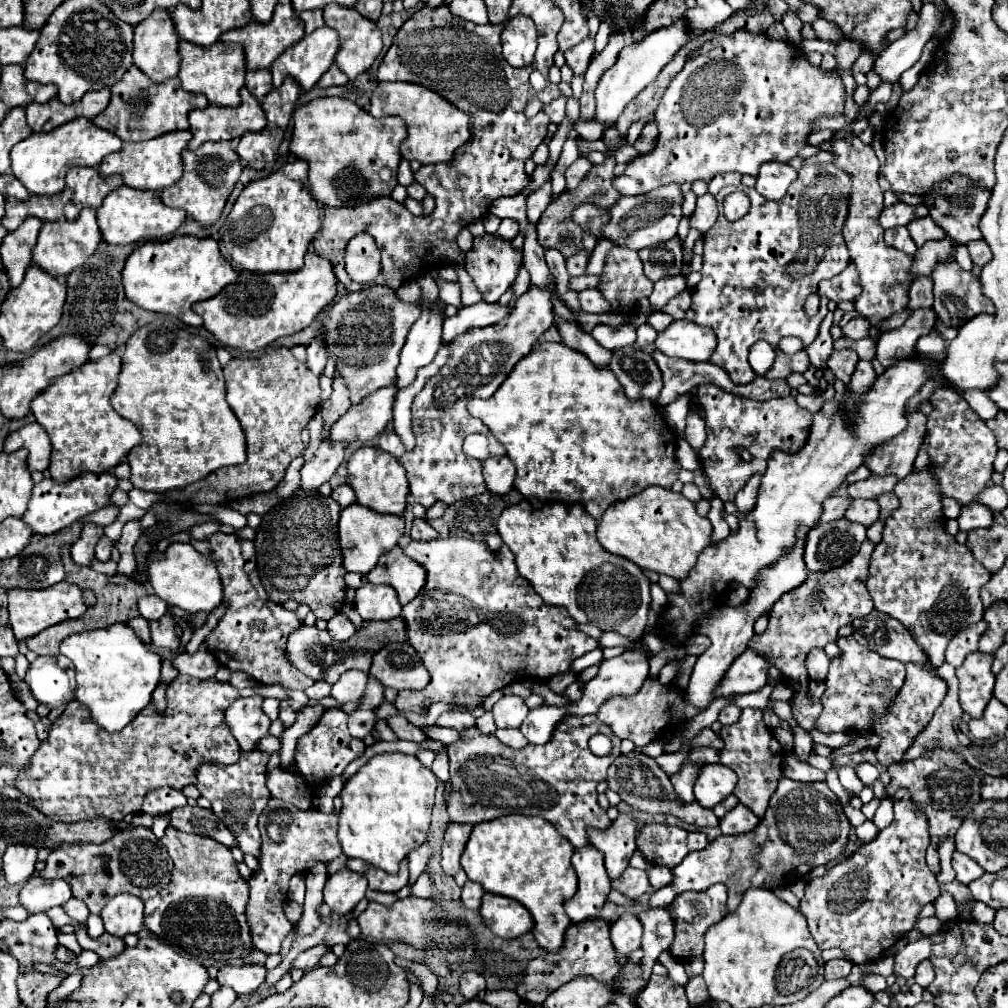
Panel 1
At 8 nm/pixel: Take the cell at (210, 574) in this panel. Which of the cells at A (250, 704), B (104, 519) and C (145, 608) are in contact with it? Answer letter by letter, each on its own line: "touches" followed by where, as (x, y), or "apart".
A: apart
B: apart
C: touches (162, 599)

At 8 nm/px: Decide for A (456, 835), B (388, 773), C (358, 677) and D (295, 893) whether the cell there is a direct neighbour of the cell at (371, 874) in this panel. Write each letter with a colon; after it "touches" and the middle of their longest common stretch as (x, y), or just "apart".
A: apart
B: touches (385, 870)
C: apart
D: apart

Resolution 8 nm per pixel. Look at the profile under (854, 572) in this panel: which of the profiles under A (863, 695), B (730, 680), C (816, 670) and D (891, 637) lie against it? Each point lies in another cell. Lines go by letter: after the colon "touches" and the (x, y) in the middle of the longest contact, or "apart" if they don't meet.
A: touches (819, 713)
B: touches (761, 654)
C: touches (805, 659)
D: touches (861, 617)

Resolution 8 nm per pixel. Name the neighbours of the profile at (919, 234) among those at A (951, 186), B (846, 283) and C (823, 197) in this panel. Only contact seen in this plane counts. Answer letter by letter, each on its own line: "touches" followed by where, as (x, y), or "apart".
A: touches (937, 224)
B: apart
C: apart

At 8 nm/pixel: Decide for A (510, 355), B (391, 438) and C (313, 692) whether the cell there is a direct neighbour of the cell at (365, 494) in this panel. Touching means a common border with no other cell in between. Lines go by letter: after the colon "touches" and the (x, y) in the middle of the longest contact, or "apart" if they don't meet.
A: touches (407, 479)
B: touches (386, 452)
C: apart

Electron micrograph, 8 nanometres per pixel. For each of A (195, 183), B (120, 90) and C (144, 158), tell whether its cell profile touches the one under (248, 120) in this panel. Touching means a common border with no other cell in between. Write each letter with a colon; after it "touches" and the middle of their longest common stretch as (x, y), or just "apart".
A: touches (209, 141)
B: touches (192, 110)
C: touches (189, 139)

